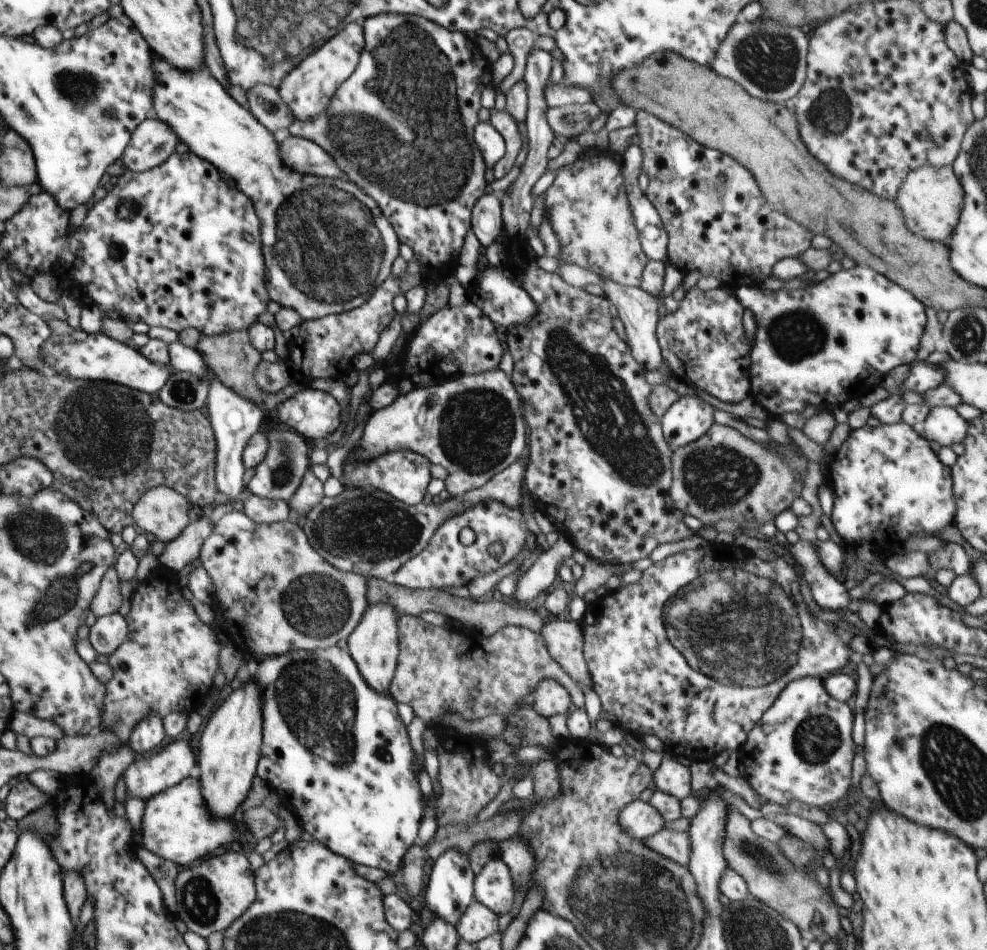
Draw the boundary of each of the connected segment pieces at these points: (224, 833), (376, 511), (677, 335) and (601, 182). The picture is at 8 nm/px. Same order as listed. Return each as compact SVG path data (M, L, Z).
M188 777L180 784L175 784L156 797L145 801L140 834L141 844L158 856L178 866L187 867L206 858L208 854L212 856L214 853L219 853L222 851L222 846L236 843L241 834L233 820L216 818L208 810L200 788L200 779Z
M525 453L514 464L495 474L484 486L468 490L461 496L444 496L430 505L406 505L378 489L345 487L344 492L336 497L322 497L304 517L301 527L310 546L332 566L394 583L396 571L422 550L426 550L434 532L452 516L486 500L498 500L508 508L520 510L527 463L528 453Z
M696 286L687 291L678 309L662 314L656 327L662 354L673 375L728 404L738 404L748 397L753 346L743 327L744 310L732 290L718 287L702 291Z
M608 147L585 150L574 163L555 170L554 182L544 194L544 214L560 242L561 250L557 256L559 266L577 264L580 268L586 268L586 270L594 272L603 279L612 280L620 286L636 288L640 287L642 273L649 258L642 250L638 228L634 226L628 192L624 188L622 163L623 158Z

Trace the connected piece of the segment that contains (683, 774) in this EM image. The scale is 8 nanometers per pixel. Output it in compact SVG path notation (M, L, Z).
M670 752L664 754L660 768L653 773L653 777L658 791L670 794L679 801L692 794L690 769L678 762Z

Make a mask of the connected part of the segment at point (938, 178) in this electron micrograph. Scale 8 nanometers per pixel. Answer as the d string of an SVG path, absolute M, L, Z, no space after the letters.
M924 165L906 175L894 204L902 210L906 228L930 241L948 244L962 212L965 192L953 166Z

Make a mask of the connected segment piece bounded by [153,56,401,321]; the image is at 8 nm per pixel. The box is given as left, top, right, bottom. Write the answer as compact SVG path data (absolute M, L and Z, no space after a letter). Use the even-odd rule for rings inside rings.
M154 56L153 69L156 71L157 82L153 88L155 104L153 105L153 115L156 119L162 119L162 122L173 127L174 134L182 139L188 146L190 153L198 155L200 158L206 159L208 162L213 163L221 174L228 180L232 180L235 187L241 190L245 195L249 195L253 202L258 202L258 214L262 214L262 250L265 251L266 268L268 270L267 289L270 295L270 300L280 304L282 308L291 308L302 316L304 321L316 320L324 318L328 315L340 314L358 307L361 307L367 300L370 300L370 295L386 278L391 275L391 268L394 260L398 258L400 246L399 238L390 224L389 219L382 214L382 210L378 203L366 194L359 186L353 182L340 178L324 178L316 175L300 174L298 171L292 170L289 166L282 163L282 158L278 154L278 141L272 132L268 132L256 118L249 111L244 108L228 93L227 89L222 86L220 82L211 74L210 70L203 65L198 70L178 70L177 67L170 66L169 62L165 59ZM300 226L300 236L304 238L304 246L286 246L286 234L292 230L296 230Z

